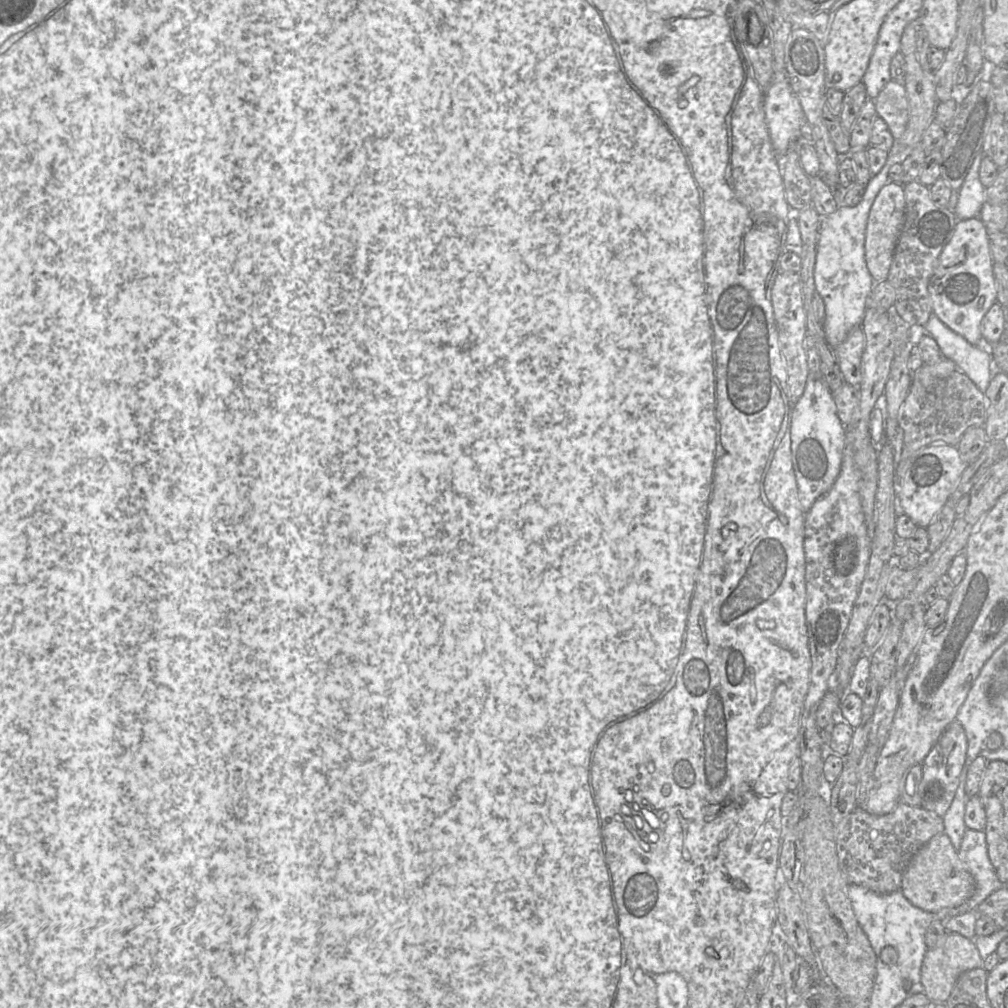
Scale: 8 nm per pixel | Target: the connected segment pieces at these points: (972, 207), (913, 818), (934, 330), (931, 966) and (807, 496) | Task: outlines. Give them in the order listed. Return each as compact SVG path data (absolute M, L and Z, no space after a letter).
M980 152L958 192L958 201L954 208L954 214L958 220L967 220L979 217L981 208L987 202L986 188L979 179L979 168L985 153Z
M902 801L895 809L884 815L875 815L856 806L835 827L836 850L839 866L849 884L864 886L878 894L901 890L902 876L913 855L933 836L944 831L943 817L921 806L911 806Z
M934 314L924 328L937 342L943 357L952 360L957 369L961 370L980 391L985 392L996 371L988 347L972 345Z
M947 932L933 948L928 948L921 966L921 982L930 1001L944 1003L948 999L958 977L965 971L983 967L983 959L974 939Z
M810 375L801 398L792 406L790 417L792 463L804 512L831 489L839 475L845 436L845 425L837 416L832 392L822 377L811 378Z

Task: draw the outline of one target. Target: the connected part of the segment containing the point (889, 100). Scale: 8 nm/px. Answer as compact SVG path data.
M890 80L874 101L877 116L885 121L897 141L904 134L910 115L904 83Z

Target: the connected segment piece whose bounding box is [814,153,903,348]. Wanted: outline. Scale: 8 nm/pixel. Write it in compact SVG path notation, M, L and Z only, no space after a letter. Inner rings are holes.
M891 155L878 174L871 177L862 200L853 207L840 205L835 212L821 217L816 246L814 284L816 293L825 304L825 319L822 323L825 339L835 348L844 342L849 333L861 326L867 309L867 299L875 281L865 260L865 238L869 213L880 190L888 183L888 172L894 163L902 163L903 155Z

